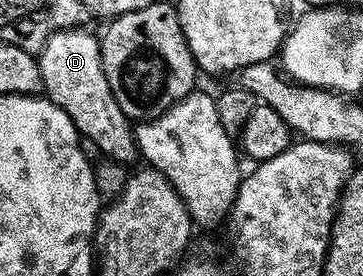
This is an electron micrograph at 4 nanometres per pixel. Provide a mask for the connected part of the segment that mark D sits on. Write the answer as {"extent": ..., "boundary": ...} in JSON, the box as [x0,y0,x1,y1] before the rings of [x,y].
{"extent":[38,29,140,165],"boundary":[[[68,29],[53,33],[42,51],[38,52],[43,91],[46,98],[69,113],[80,136],[89,137],[106,158],[131,165],[134,159],[140,158],[132,120],[127,118],[121,105],[117,105],[113,89],[109,89],[99,48],[100,40],[83,30],[87,29]]]}

